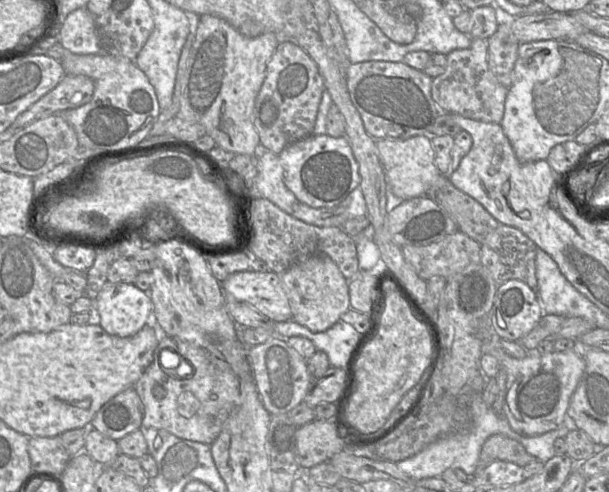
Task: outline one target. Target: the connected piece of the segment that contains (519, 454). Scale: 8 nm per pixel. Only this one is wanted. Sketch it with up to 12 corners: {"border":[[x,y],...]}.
{"border":[[502,434],[487,438],[477,471],[497,460],[525,467],[537,459],[514,439]]}

